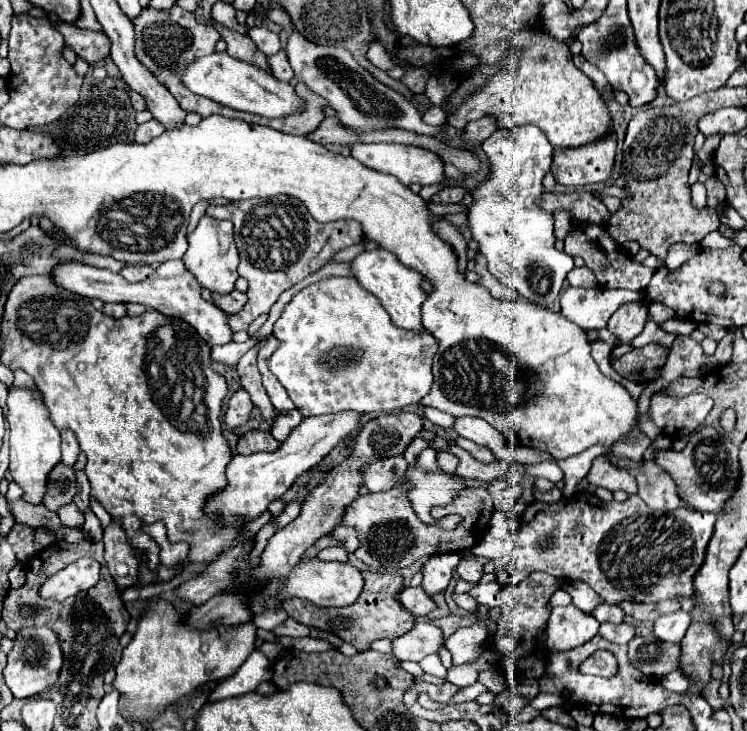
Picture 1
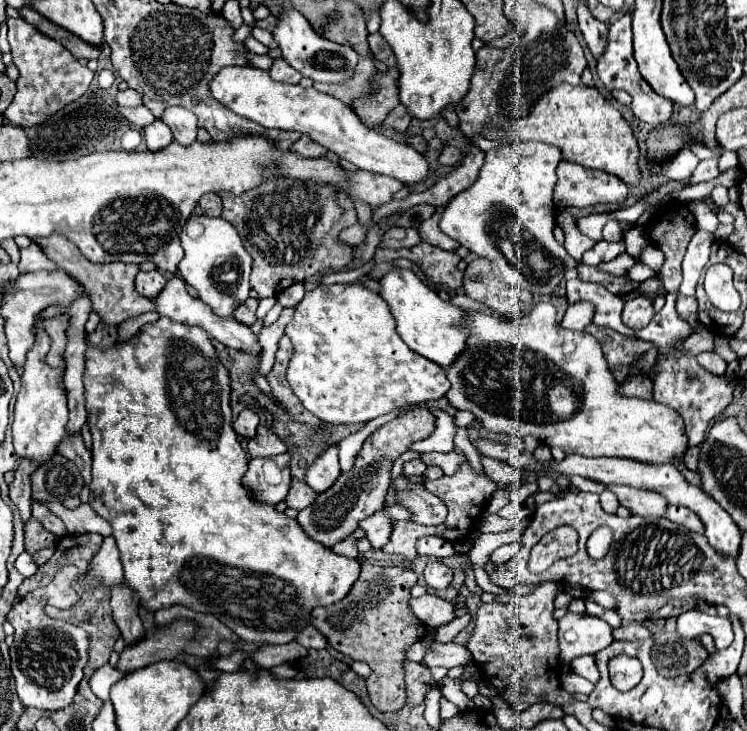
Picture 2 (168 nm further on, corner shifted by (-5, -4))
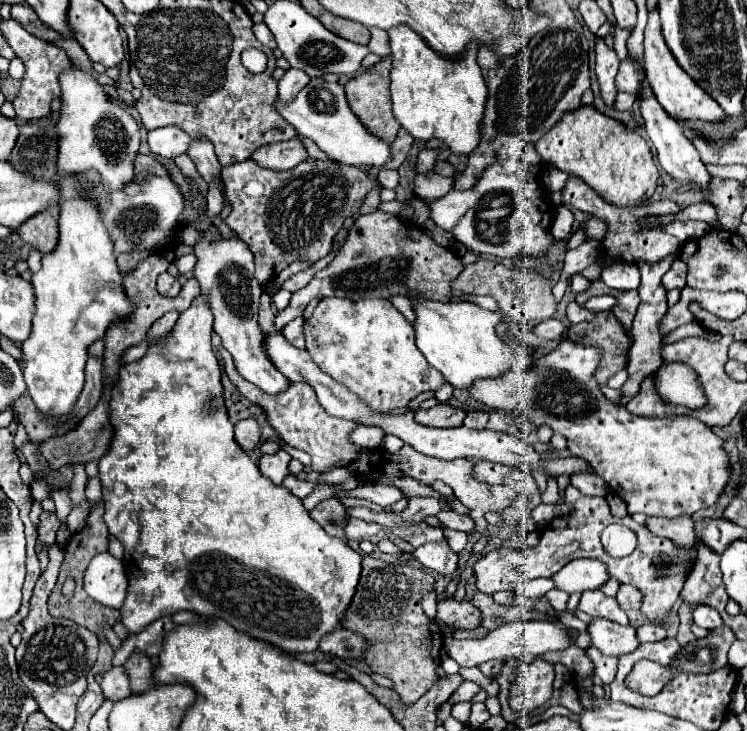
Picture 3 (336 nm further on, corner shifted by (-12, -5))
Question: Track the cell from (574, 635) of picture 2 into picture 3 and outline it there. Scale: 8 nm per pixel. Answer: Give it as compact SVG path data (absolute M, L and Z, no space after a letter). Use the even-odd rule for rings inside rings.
M592 619L590 623L592 645L598 647L604 655L628 655L632 653L640 641L636 637L636 629L630 625L618 625L608 619Z

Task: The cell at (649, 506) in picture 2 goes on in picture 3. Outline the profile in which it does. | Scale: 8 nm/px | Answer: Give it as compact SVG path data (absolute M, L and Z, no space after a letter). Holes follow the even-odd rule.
M648 517L648 529L664 539L670 539L676 543L676 547L692 549L698 545L694 535L694 523L692 517L676 517L676 519L664 519L664 517Z

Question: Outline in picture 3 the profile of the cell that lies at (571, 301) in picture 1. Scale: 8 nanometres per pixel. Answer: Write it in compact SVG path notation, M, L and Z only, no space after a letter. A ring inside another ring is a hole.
M546 319L536 327L532 327L532 333L540 339L558 339L564 333L564 325L556 319Z

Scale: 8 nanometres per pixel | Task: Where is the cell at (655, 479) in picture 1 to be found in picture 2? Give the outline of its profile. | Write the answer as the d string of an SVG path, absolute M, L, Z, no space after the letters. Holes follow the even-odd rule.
M669 504L669 506L667 506L665 516L667 516L669 520L673 520L673 522L677 522L677 524L685 526L685 528L689 528L689 530L703 532L703 524L701 524L701 520L699 520L699 518L697 518L697 516L695 516L695 514L693 514L689 508Z

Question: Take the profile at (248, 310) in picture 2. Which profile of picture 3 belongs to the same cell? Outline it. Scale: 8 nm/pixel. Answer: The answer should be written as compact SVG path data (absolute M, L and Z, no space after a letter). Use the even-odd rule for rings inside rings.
M264 293L262 299L260 299L260 315L258 315L258 321L260 321L260 327L266 331L266 333L276 333L276 327L272 327L274 323L274 311L272 311L272 299Z

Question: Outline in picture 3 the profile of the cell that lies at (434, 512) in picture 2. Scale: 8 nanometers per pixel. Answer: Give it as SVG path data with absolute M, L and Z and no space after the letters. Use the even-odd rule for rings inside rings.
M442 511L436 515L444 527L450 527L450 529L456 529L456 531L464 531L464 533L472 533L476 523L470 519L470 517L464 517L464 515L458 515L456 511Z

